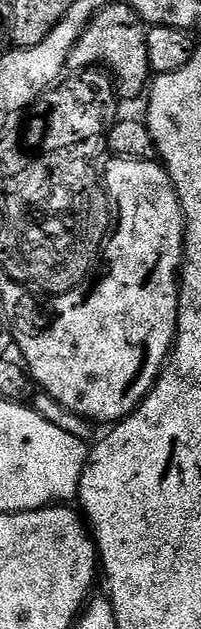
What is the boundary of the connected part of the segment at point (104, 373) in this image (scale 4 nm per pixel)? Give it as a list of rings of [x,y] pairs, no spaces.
[[[116,157],[108,161],[110,163],[105,167],[105,175],[103,171],[103,186],[105,196],[109,199],[111,226],[99,252],[99,270],[88,281],[71,289],[65,295],[61,295],[61,303],[57,303],[57,311],[65,311],[65,339],[33,339],[33,343],[29,343],[29,351],[19,352],[30,379],[40,390],[42,387],[63,410],[70,411],[71,414],[78,415],[81,419],[94,419],[97,423],[105,423],[104,425],[112,425],[120,423],[122,419],[128,419],[129,414],[145,400],[153,384],[157,382],[157,377],[169,358],[169,352],[173,350],[173,344],[177,338],[179,272],[185,253],[185,218],[181,212],[181,202],[177,196],[177,190],[173,187],[173,182],[169,180],[169,174],[160,162],[153,159],[119,159]]]

